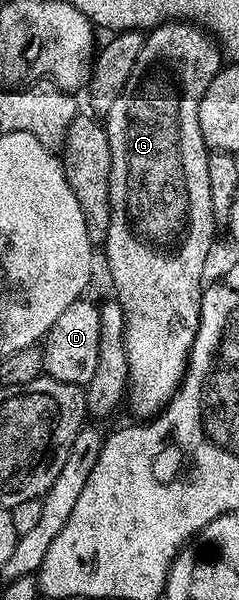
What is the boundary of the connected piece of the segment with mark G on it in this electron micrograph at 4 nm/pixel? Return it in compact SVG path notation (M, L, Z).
M170 20L152 27L145 34L145 43L131 68L131 76L127 76L125 86L119 96L115 96L115 104L104 115L103 125L107 132L107 140L111 148L111 176L109 177L109 227L105 233L105 262L109 265L109 278L113 281L115 300L123 308L125 317L125 356L129 365L127 377L127 402L137 414L153 416L164 407L180 387L185 375L185 367L189 361L189 351L193 348L193 339L197 336L197 319L199 317L199 287L201 269L209 258L209 249L213 246L213 214L215 208L211 204L211 184L207 180L207 160L210 149L205 145L203 132L199 128L199 104L201 93L209 81L221 71L223 51L212 34L200 25L188 20Z

